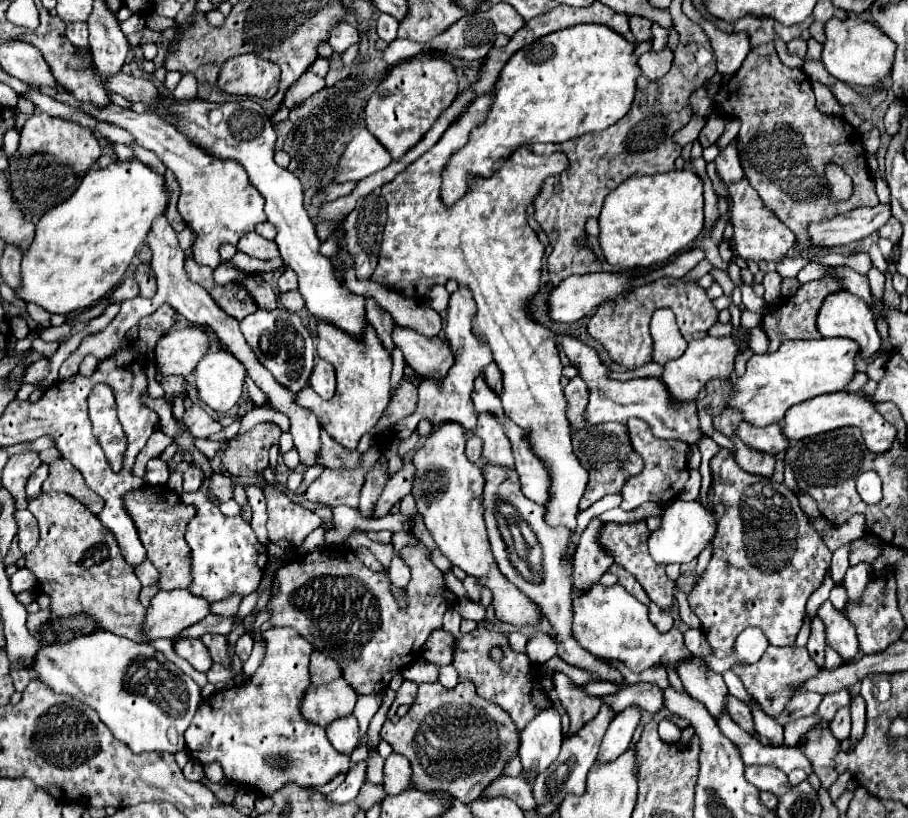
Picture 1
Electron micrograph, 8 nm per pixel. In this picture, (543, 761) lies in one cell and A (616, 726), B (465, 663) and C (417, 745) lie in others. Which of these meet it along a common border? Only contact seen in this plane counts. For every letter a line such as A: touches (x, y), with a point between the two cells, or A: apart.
A: apart
B: touches (535, 717)
C: touches (519, 742)

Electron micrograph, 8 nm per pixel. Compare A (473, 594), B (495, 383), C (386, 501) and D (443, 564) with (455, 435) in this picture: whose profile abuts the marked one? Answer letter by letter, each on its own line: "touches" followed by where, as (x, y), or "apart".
A: touches (476, 579)
B: apart
C: touches (414, 476)
D: touches (445, 556)

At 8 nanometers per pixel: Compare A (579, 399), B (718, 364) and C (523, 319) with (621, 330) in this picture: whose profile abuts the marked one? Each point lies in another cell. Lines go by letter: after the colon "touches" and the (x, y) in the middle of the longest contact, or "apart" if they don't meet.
A: apart
B: touches (697, 339)
C: apart

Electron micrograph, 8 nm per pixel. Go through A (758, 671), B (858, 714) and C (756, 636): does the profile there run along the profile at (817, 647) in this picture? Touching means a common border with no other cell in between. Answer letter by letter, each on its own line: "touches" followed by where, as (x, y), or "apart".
A: touches (811, 658)
B: apart
C: apart

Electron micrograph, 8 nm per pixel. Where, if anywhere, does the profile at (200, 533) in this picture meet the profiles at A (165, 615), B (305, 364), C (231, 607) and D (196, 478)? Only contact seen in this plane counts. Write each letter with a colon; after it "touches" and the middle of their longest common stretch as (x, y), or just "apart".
A: touches (200, 596)
B: apart
C: touches (228, 596)
D: touches (190, 492)

